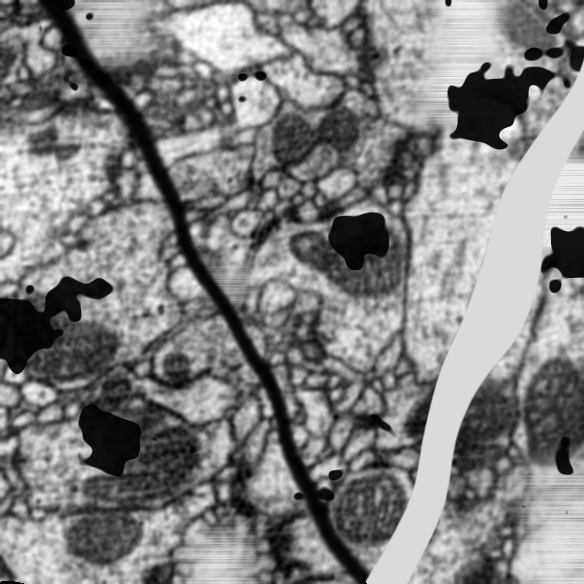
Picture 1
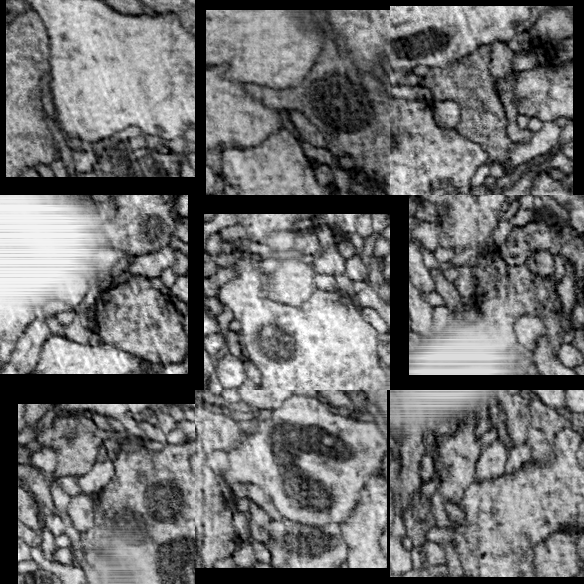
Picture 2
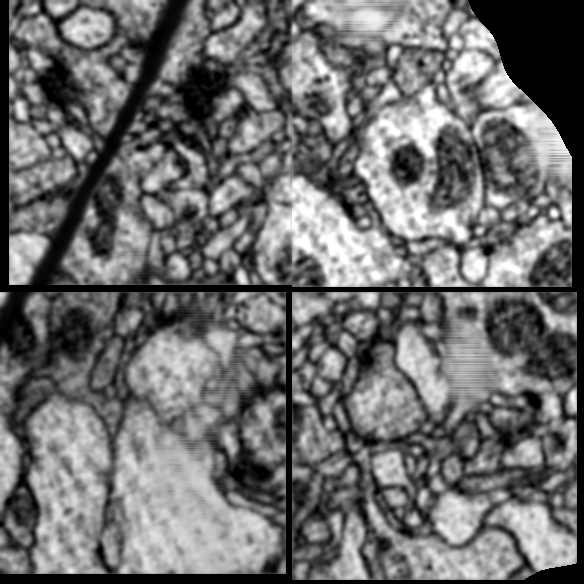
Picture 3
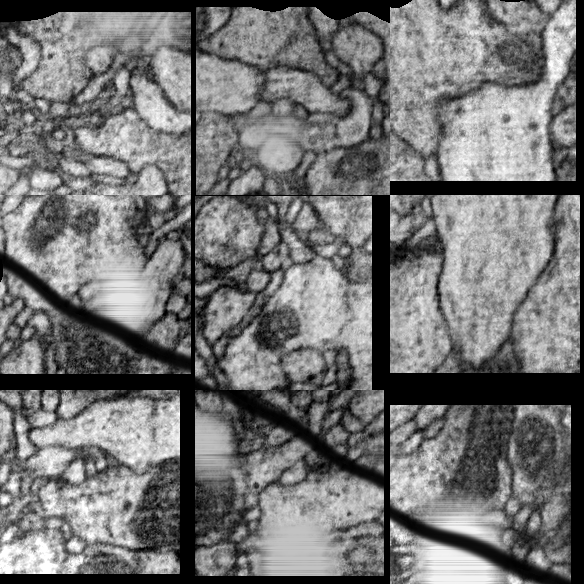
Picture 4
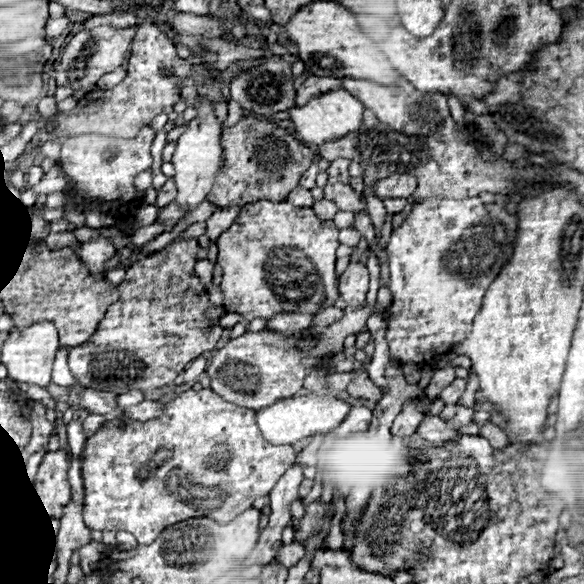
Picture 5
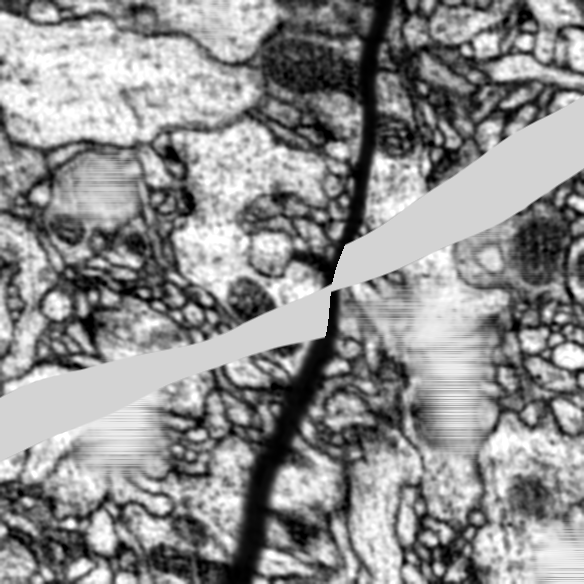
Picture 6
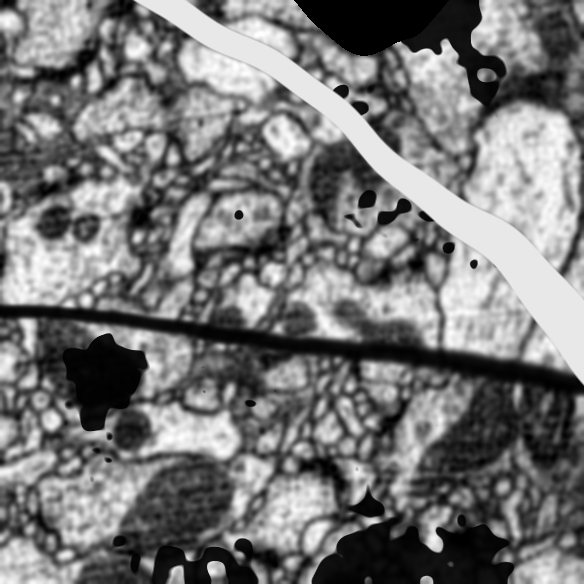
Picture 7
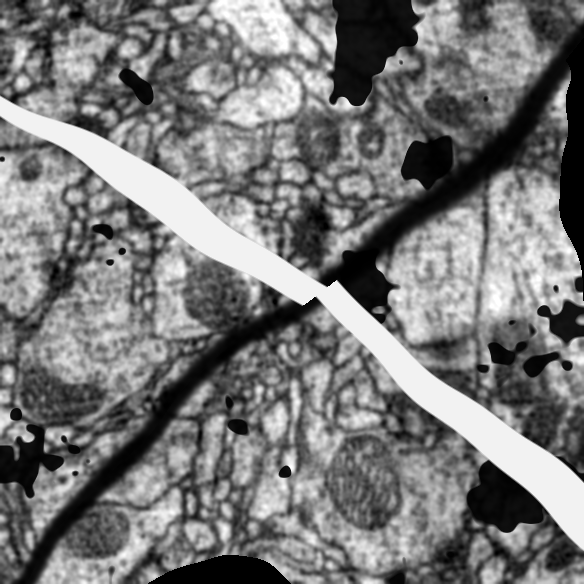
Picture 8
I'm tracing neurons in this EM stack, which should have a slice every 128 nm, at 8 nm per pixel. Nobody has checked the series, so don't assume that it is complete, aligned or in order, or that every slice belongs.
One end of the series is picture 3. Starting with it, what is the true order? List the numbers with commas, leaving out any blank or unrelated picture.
3, 2, 6, 4, 7, 1, 8, 5

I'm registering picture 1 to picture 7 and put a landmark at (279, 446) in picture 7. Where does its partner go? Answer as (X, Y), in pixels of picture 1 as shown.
(262, 405)

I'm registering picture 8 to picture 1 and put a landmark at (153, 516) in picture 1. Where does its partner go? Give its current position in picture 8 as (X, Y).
(132, 510)

